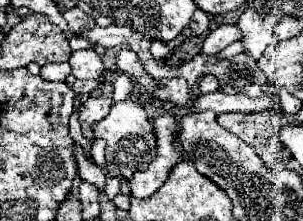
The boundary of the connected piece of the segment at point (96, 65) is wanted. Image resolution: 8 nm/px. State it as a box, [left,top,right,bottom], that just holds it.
[69,49,105,81]

